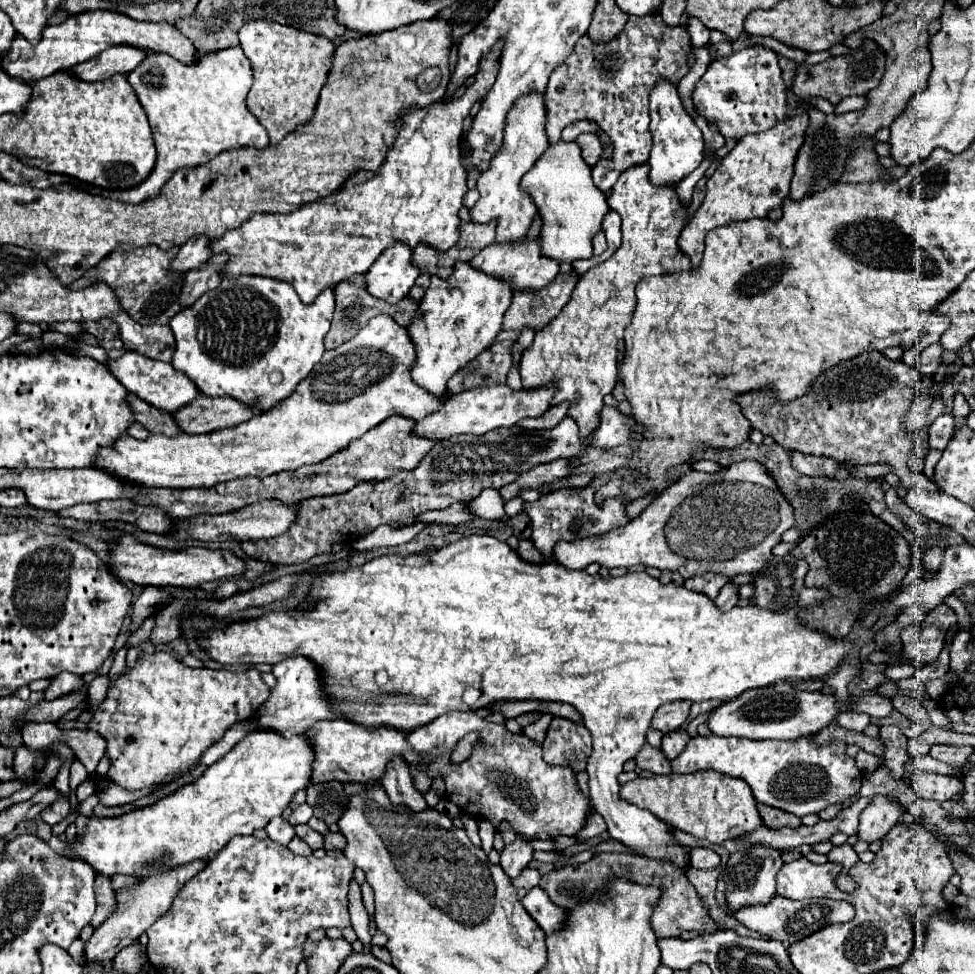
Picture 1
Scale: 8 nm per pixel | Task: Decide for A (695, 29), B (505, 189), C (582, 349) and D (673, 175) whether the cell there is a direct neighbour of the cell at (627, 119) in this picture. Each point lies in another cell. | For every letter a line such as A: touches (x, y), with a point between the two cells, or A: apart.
A: touches (689, 36)
B: touches (546, 119)
C: touches (628, 168)
D: touches (648, 111)

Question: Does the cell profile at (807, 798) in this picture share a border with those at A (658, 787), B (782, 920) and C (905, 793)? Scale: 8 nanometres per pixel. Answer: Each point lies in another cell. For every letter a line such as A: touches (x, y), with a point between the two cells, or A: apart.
A: touches (723, 774)
B: apart
C: touches (861, 783)

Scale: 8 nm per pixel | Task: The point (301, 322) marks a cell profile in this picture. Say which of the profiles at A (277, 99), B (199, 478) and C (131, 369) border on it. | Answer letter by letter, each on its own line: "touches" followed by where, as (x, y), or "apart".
A: apart
B: touches (297, 385)
C: touches (186, 375)

